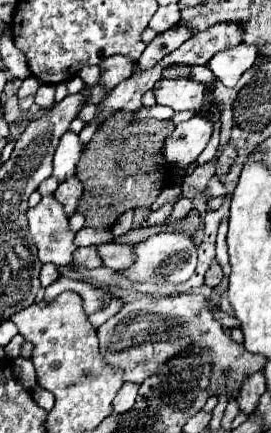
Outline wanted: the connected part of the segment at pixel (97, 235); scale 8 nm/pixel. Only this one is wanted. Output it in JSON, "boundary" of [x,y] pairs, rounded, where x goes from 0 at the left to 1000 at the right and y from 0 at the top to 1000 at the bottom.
{"boundary":[[[317,524],[303,533],[288,533],[280,543],[280,566],[288,570],[310,570],[310,566],[369,566],[369,561],[391,561],[391,557],[421,557],[421,543],[406,529],[339,529],[339,524]]]}

